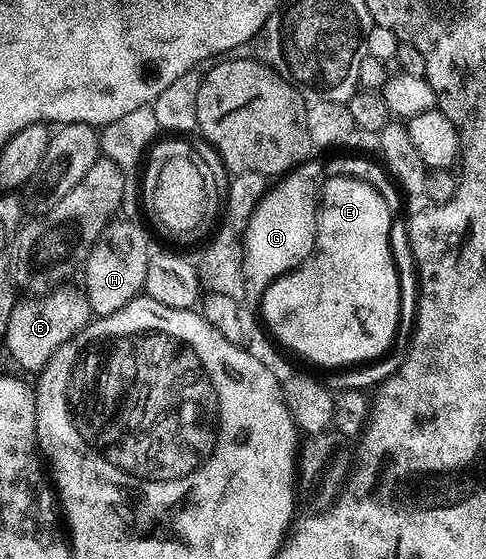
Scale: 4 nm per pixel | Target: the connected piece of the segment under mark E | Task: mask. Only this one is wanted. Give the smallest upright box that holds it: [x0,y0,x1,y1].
[259,177,401,365]

